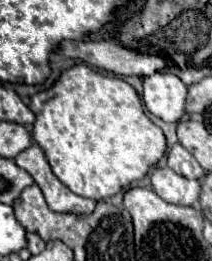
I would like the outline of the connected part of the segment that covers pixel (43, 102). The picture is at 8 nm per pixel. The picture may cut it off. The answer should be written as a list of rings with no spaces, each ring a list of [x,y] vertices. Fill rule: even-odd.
[[[75,65],[61,71],[51,89],[39,91],[31,97],[29,109],[35,113],[31,131],[33,141],[45,151],[55,177],[81,197],[95,201],[113,197],[133,181],[143,179],[167,149],[163,131],[145,115],[137,91],[123,79],[115,75],[103,75],[89,65]]]

